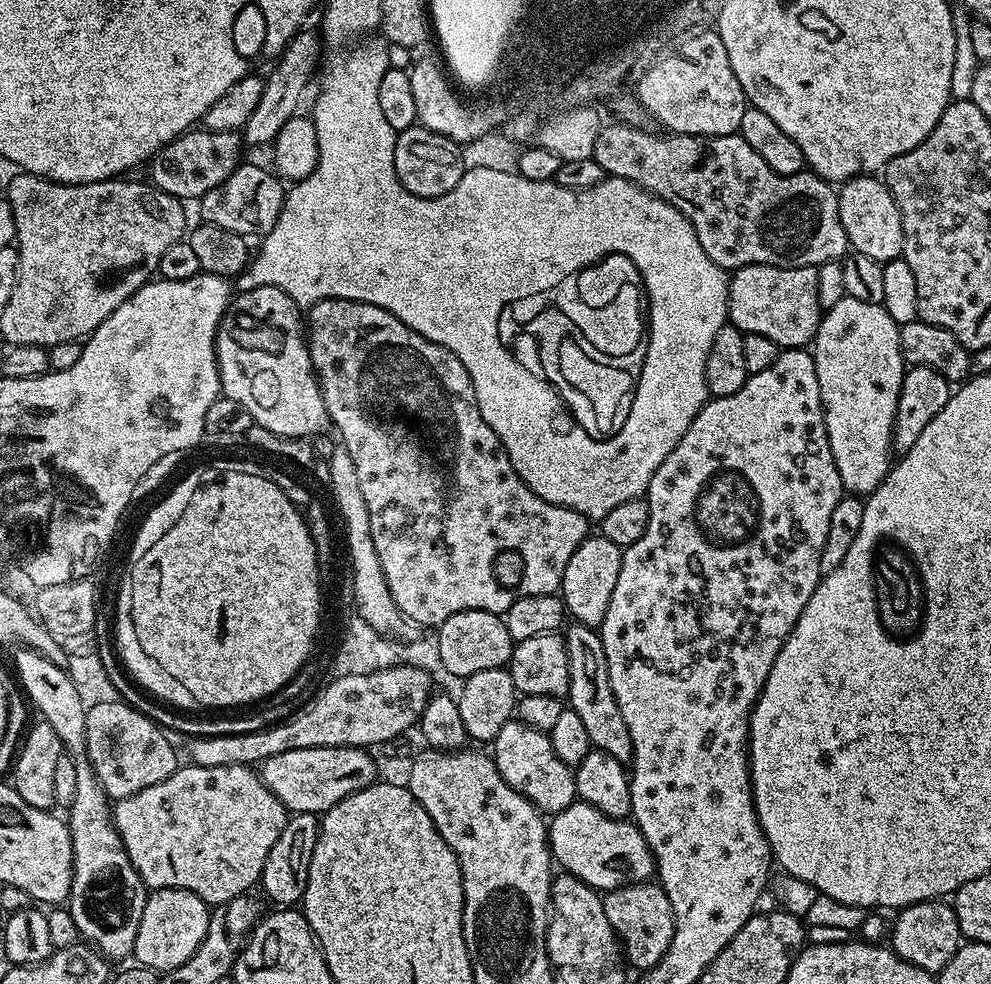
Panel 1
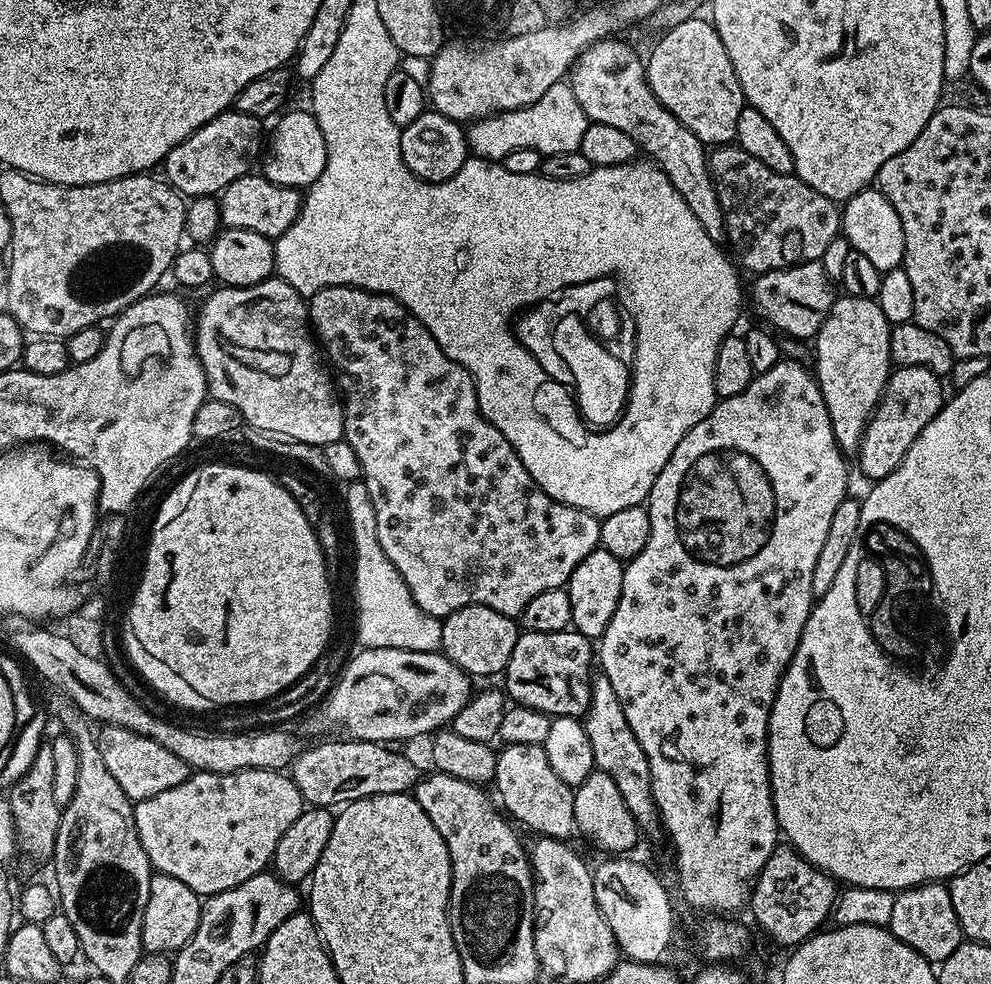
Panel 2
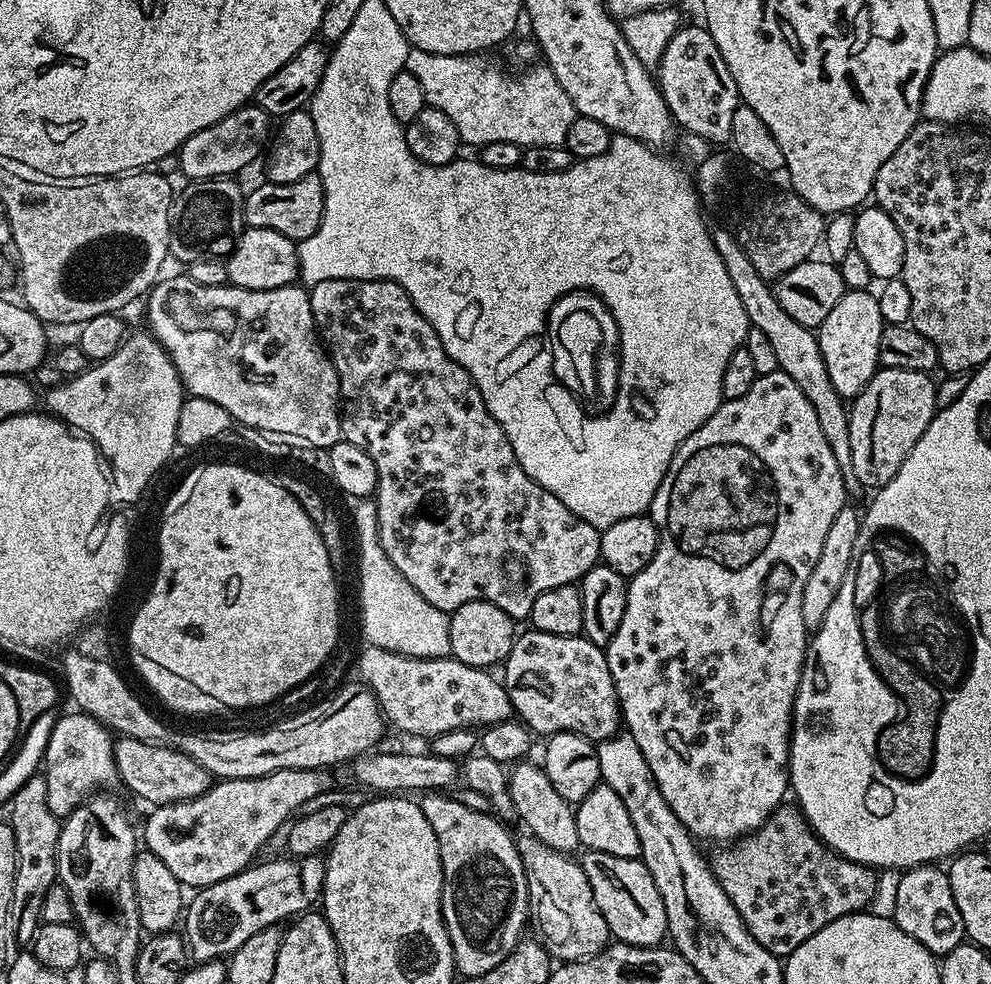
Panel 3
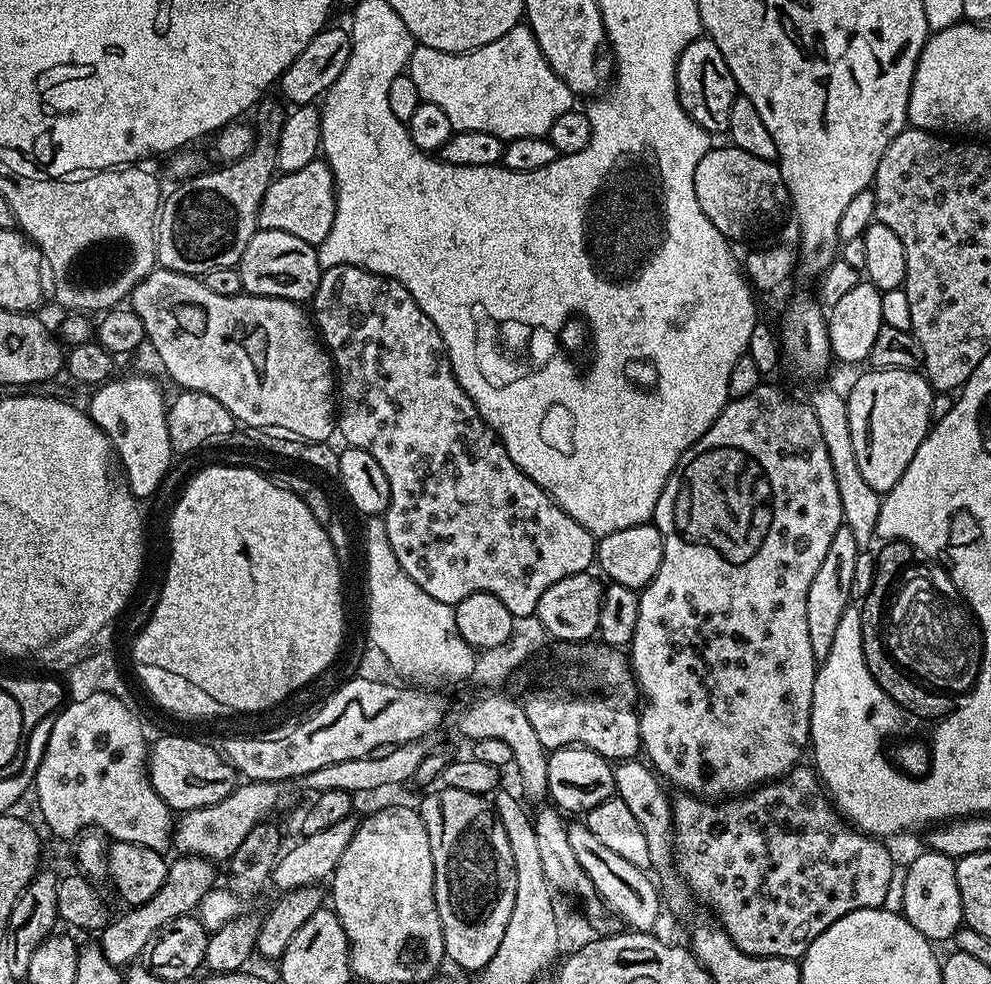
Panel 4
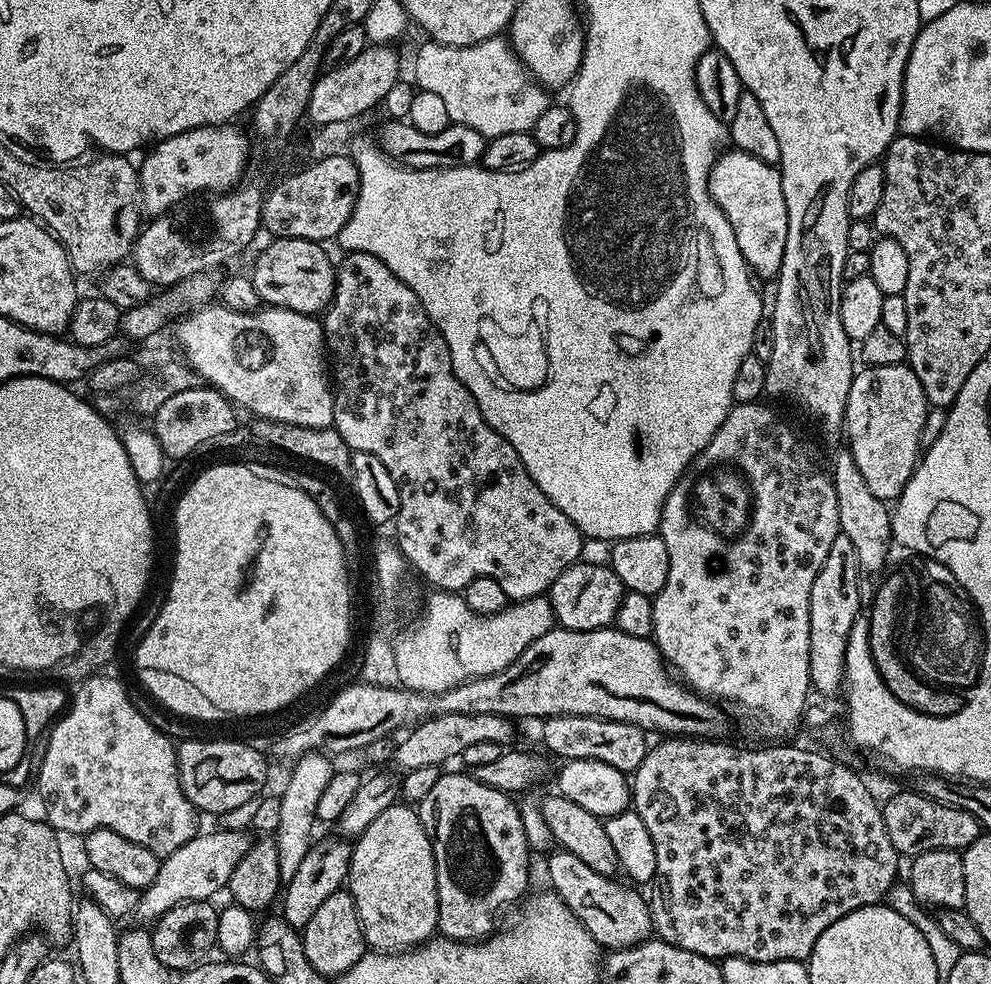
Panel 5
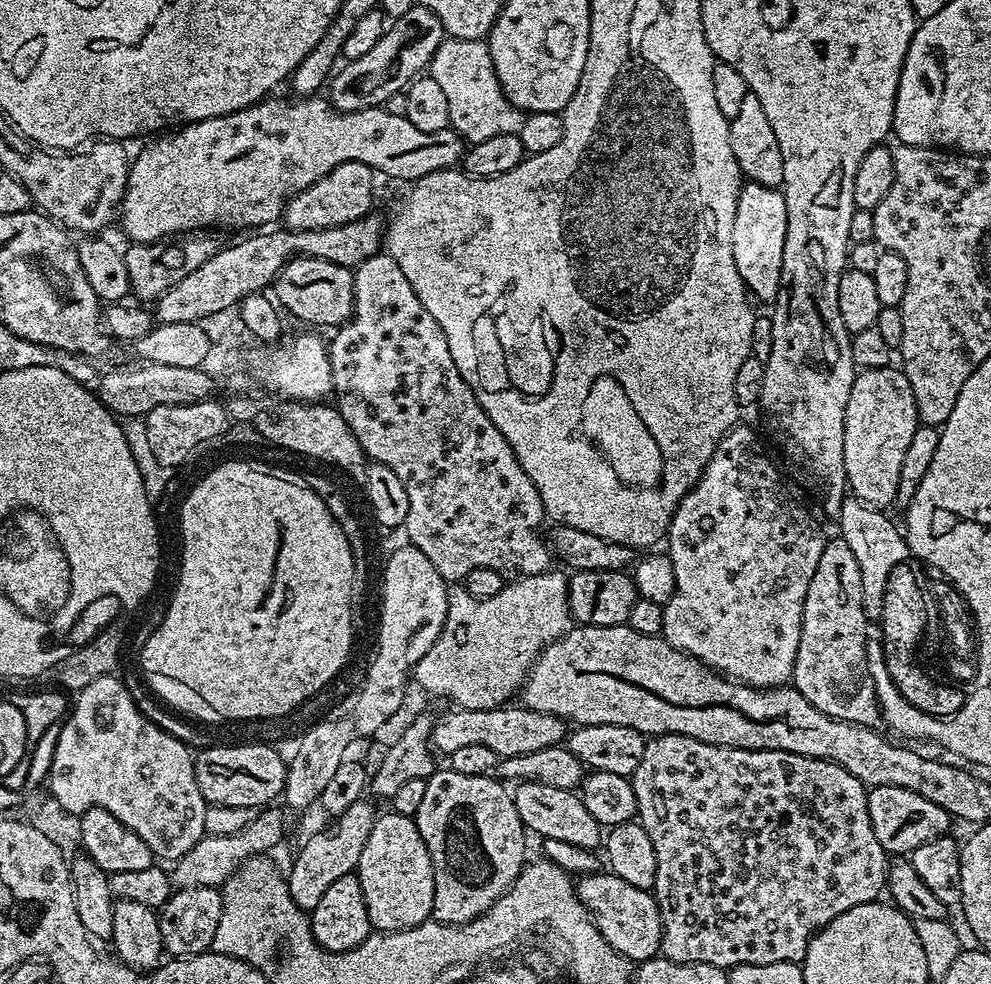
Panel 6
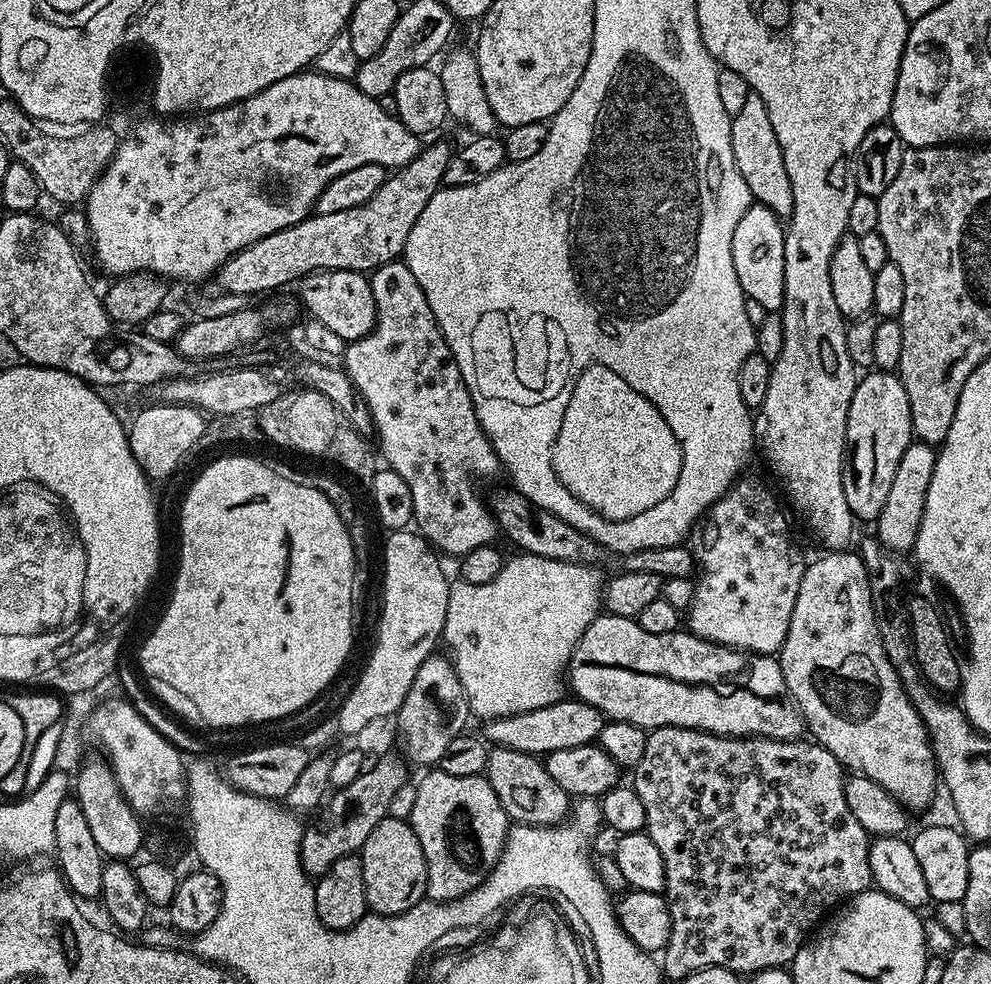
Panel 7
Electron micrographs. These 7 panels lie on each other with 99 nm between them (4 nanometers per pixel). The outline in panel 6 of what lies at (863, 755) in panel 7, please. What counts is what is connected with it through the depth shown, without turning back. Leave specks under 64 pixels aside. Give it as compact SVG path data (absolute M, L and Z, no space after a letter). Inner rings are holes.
M829 539L804 599L804 625L791 683L822 714L848 724L876 726L881 723L882 713L868 671L868 627L858 561L846 541Z

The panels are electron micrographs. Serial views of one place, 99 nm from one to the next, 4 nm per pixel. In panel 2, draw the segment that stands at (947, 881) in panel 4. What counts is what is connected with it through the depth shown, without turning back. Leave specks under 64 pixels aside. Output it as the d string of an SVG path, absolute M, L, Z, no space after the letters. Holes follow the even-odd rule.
M933 882L905 888L903 892L895 893L895 898L887 929L906 942L906 946L918 950L922 958L936 966L943 964L950 954L954 954L954 950L958 950L962 933L958 914L954 914L954 902L950 902L947 883Z

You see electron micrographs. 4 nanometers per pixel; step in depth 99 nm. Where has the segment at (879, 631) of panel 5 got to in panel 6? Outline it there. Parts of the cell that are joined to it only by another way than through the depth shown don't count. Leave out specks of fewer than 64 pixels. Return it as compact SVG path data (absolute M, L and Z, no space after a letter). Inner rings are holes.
M908 563L894 566L886 581L885 604L879 620L879 623L884 626L882 652L888 663L887 670L897 690L916 712L917 710L925 712L925 717L928 718L952 718L964 705L960 692L955 693L953 689L948 689L938 682L942 674L936 672L932 665L926 662L924 652L915 651L923 627L930 623L928 598L927 591L919 581L919 572L913 570Z

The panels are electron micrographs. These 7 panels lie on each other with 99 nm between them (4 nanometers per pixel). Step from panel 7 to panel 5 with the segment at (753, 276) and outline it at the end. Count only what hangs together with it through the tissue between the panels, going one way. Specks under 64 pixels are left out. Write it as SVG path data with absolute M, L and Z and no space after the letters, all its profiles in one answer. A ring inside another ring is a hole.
M734 148L721 153L708 175L708 189L715 204L728 216L728 222L738 239L738 248L749 266L758 275L775 279L780 273L785 252L789 215L786 214L785 195L779 169L753 155Z

